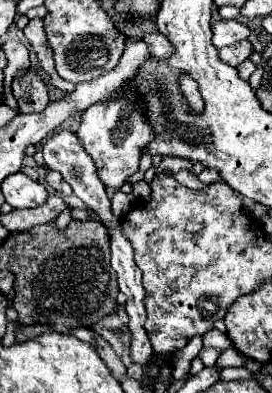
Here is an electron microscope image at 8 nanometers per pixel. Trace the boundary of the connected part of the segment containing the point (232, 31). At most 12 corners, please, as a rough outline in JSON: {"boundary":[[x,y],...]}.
{"boundary":[[220,20],[212,26],[216,48],[246,40],[248,26],[238,20]]}

